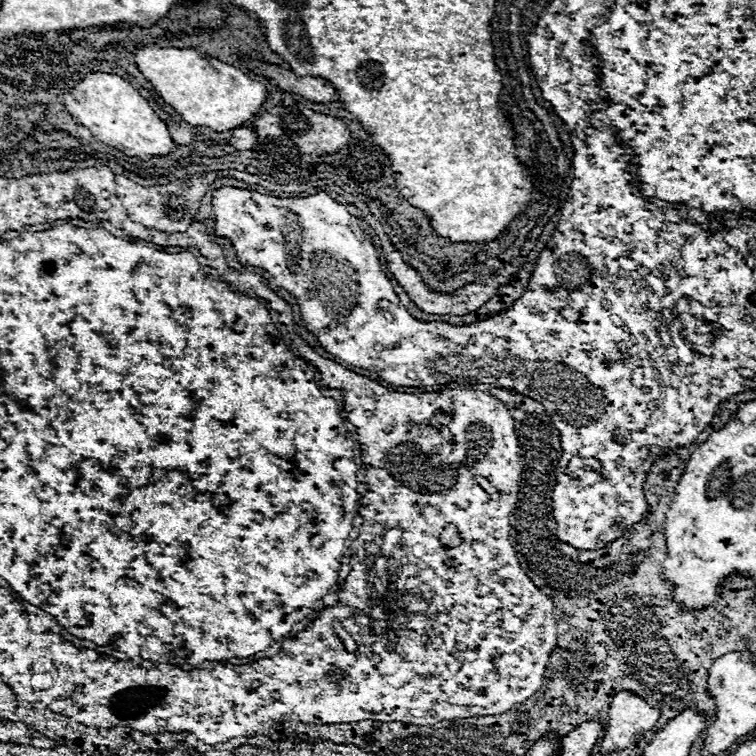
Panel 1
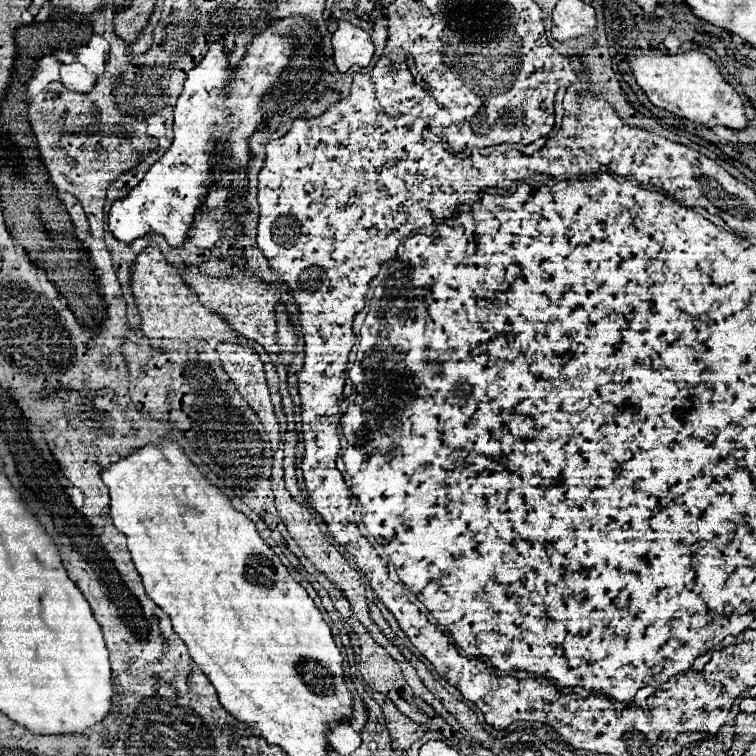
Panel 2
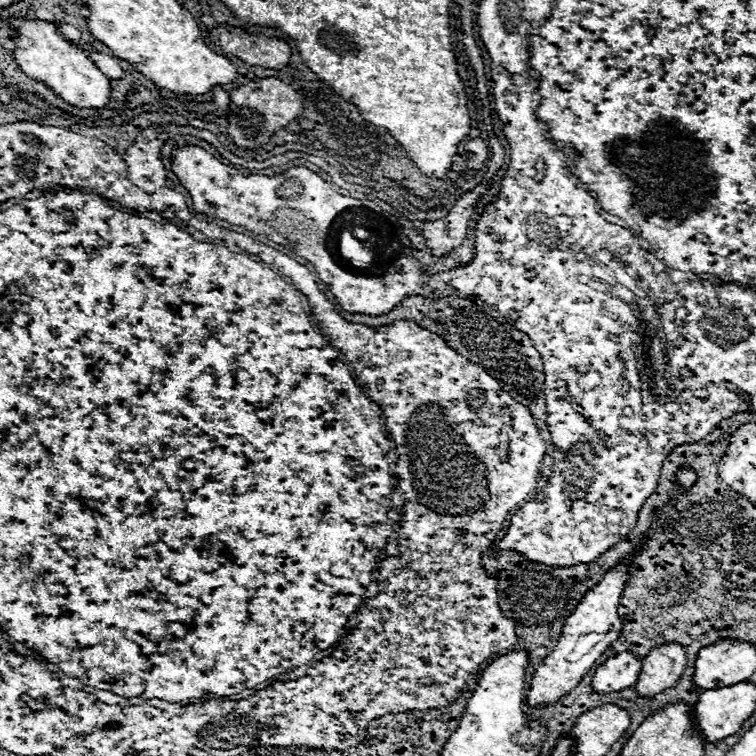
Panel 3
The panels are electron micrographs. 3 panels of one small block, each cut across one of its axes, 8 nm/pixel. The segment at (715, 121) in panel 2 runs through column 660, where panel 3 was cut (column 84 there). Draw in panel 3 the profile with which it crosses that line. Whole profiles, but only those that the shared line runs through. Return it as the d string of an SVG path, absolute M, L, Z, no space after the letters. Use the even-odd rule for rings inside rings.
M20 18L12 22L12 28L16 30L14 38L18 40L18 46L14 48L14 58L28 78L42 82L58 98L78 108L104 108L108 104L112 94L110 80L96 68L96 64L84 54L82 48L62 40L52 22Z

